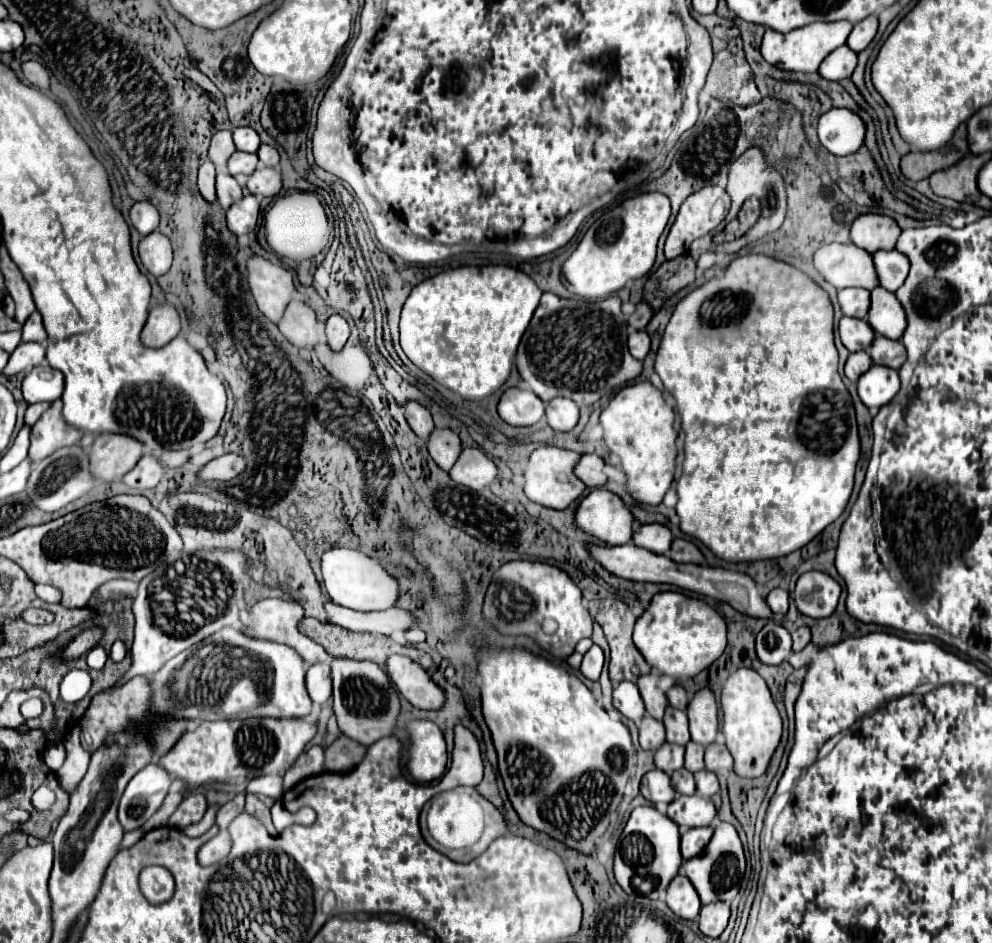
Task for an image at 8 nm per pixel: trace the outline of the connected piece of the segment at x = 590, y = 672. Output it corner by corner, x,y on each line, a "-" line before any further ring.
592,645
592,649
584,655
584,661
582,661
582,675
590,681
598,681
600,677
600,671
602,671
602,665
604,665
604,653
598,645

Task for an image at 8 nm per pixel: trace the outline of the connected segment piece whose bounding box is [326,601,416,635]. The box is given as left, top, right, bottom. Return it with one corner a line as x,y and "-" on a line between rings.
326,601
326,611
328,611
332,623
336,623
344,629
350,629
350,631
394,635
394,633
404,633
416,625
416,617
398,607
392,607
386,611
376,611
376,613
360,613
360,611
352,611
352,609

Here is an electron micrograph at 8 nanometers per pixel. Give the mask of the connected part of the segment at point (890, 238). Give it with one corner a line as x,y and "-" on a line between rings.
866,213
860,215
852,223
850,231
850,241
868,253
876,253
878,249
894,249
896,239
900,237
900,227
898,223
888,217
888,215
878,215
878,213

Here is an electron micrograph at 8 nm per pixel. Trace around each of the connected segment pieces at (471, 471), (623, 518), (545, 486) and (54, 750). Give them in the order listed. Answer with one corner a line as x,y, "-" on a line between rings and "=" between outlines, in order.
462,449
454,469
450,469
450,477
460,485
478,491
494,481
496,465
480,449
=
594,489
584,497
576,511
576,523
606,545
626,545
634,533
634,515
618,495
606,489
=
548,445
538,447
530,455
528,469
524,473
524,479
526,479
524,493
528,495
528,499
532,499
534,503
540,503
544,507
566,509
570,503
574,503
578,497
582,497
588,487
574,473
574,465
578,463
578,457
580,457
580,453
576,453
576,451
548,447
=
56,743
56,745
50,745
44,753
44,763
48,765
50,771
58,771
62,767
66,759
66,751
64,751
64,745
62,743

